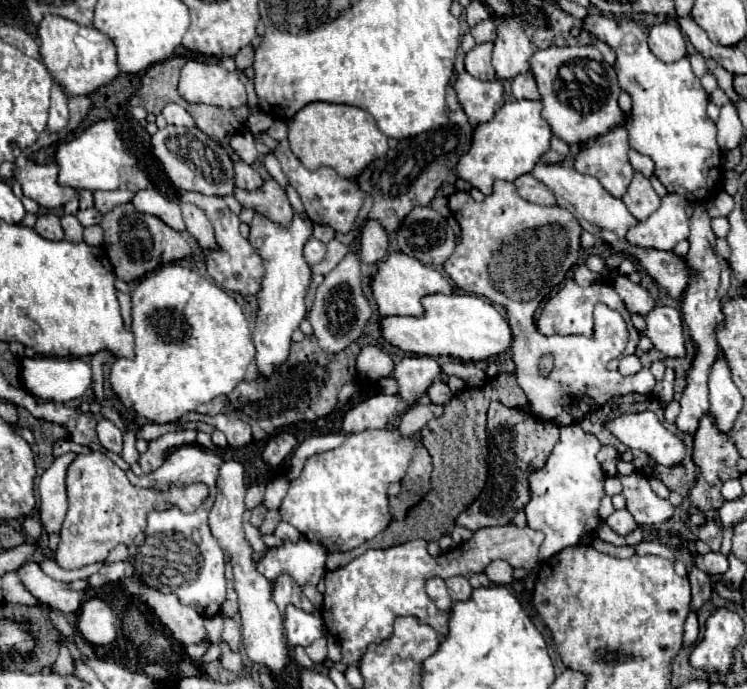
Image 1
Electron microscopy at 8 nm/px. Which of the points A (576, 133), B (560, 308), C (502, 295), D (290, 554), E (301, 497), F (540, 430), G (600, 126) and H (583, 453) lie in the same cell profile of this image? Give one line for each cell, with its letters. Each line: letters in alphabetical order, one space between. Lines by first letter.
A G
B
C
D
E
F
H

